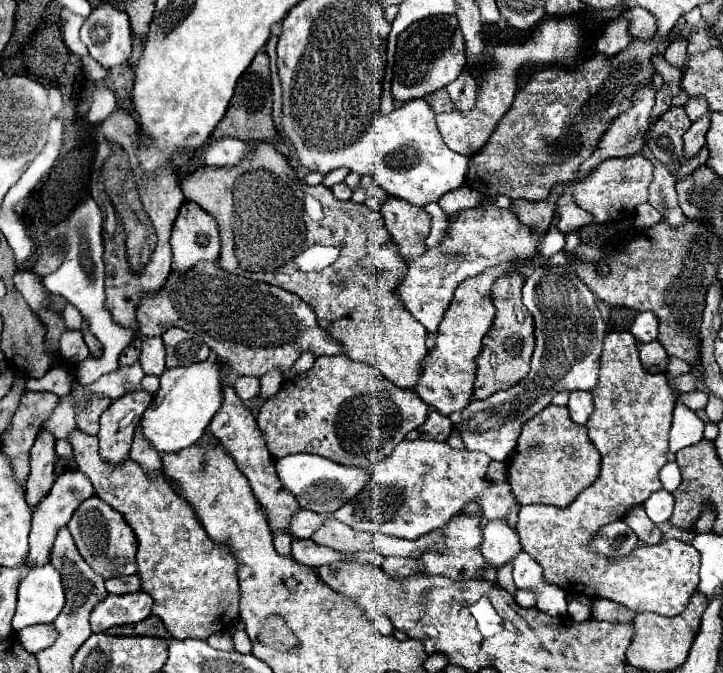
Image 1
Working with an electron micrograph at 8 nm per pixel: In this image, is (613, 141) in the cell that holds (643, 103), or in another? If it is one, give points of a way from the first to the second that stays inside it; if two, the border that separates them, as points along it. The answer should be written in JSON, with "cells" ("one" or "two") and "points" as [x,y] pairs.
{"cells":"one","points":[[628,122]]}

